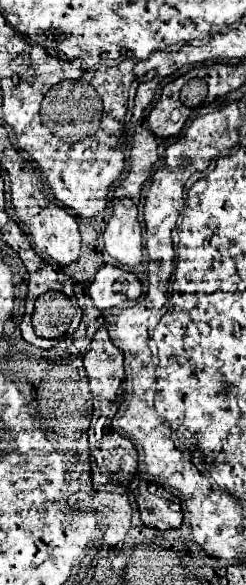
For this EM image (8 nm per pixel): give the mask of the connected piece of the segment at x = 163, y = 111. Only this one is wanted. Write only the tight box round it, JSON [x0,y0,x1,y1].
[149,77,191,137]

